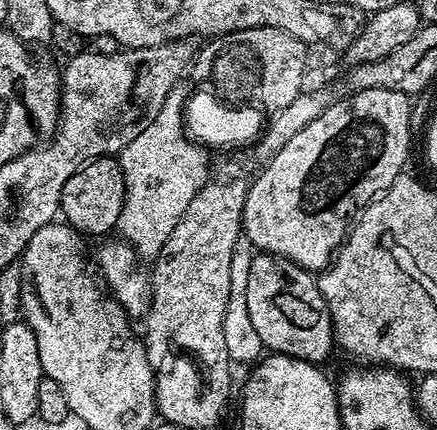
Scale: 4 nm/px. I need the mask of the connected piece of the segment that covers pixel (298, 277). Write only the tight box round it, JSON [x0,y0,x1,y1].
[246,252,336,363]

